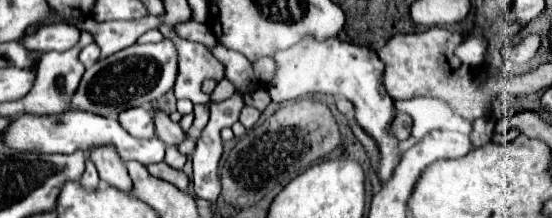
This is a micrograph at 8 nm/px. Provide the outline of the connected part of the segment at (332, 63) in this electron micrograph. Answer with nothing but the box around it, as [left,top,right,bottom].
[266,36,400,182]

